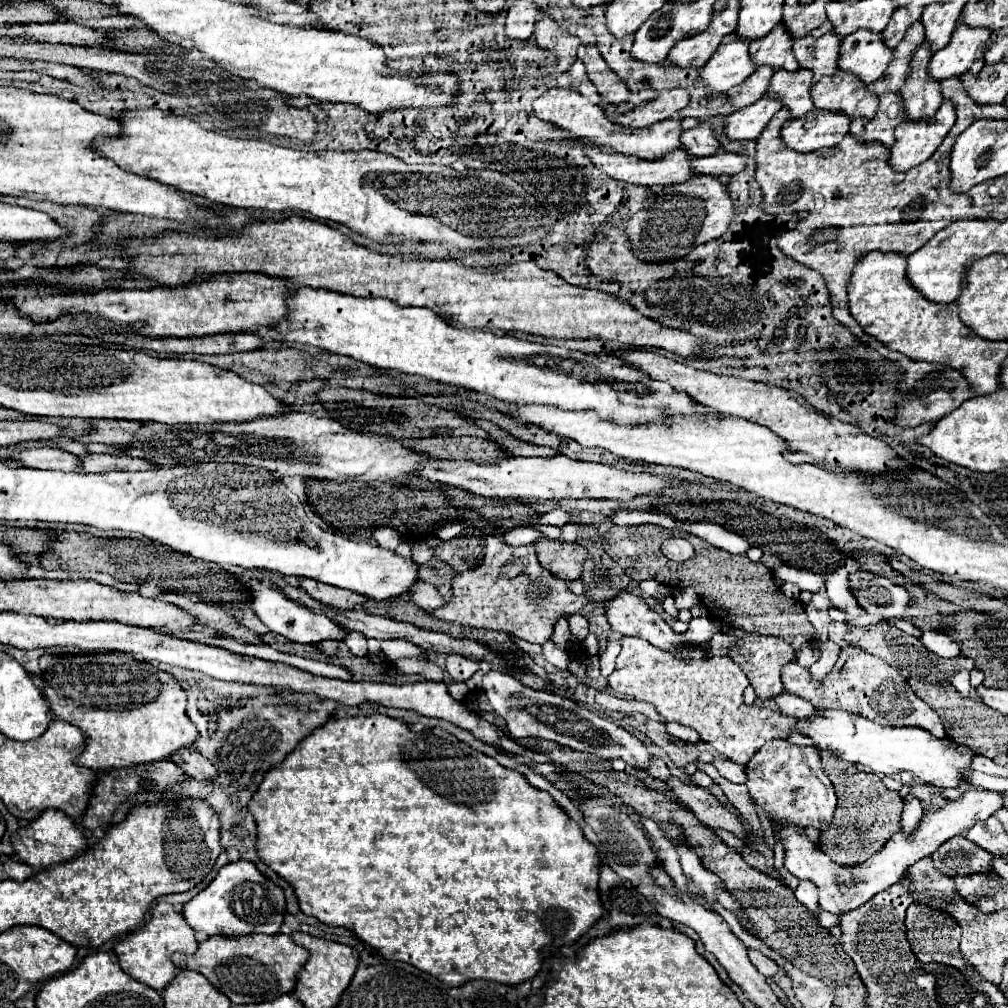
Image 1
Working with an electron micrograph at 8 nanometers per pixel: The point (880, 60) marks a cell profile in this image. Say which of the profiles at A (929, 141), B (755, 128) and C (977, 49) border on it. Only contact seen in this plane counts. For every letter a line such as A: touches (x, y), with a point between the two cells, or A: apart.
A: apart
B: apart
C: apart

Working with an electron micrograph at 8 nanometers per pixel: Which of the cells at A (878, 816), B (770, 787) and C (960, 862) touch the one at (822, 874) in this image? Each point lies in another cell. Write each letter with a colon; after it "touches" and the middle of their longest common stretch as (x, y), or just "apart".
A: touches (856, 863)
B: touches (792, 825)
C: touches (945, 841)

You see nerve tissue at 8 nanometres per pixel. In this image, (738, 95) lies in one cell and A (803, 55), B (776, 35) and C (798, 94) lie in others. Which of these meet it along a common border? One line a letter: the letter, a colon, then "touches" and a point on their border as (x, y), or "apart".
A: apart
B: touches (768, 66)
C: touches (770, 81)

